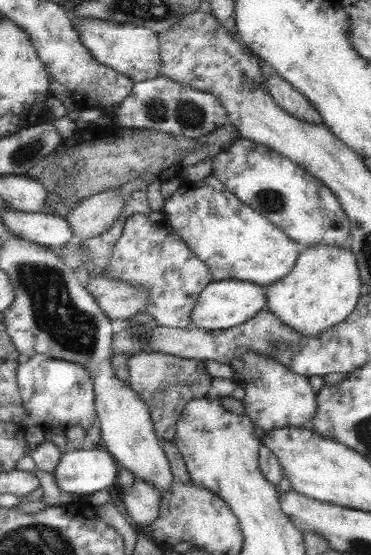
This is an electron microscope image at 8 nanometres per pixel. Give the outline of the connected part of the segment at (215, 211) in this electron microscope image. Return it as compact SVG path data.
M212 174L195 182L183 178L179 188L165 199L161 212L189 250L207 263L213 281L235 279L267 289L293 270L301 252L283 230L243 204Z

